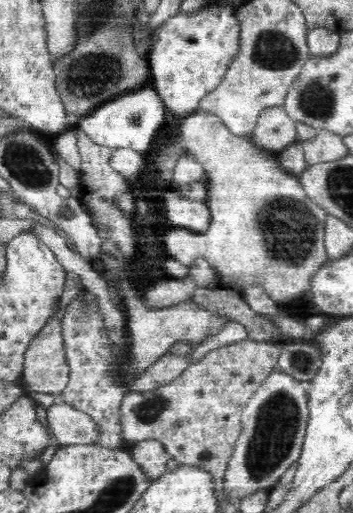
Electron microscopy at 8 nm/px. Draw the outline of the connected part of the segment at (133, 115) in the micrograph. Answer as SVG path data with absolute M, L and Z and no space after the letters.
M152 81L149 83L149 86L144 86L144 88L139 90L134 90L130 93L122 94L118 98L114 98L112 101L107 101L104 105L98 106L96 109L94 109L92 112L90 112L88 115L85 115L84 117L81 117L81 119L78 122L78 125L76 126L79 130L85 134L86 137L90 138L92 142L95 142L96 144L99 144L100 146L107 146L107 148L110 148L112 150L114 149L131 149L134 150L136 153L138 152L146 152L148 148L150 148L150 144L152 144L152 140L154 140L154 134L158 132L158 128L160 128L160 124L164 122L164 116L168 116L168 120L170 120L168 112L164 106L164 103L162 102L162 99L159 97L159 94L155 91L153 88Z

